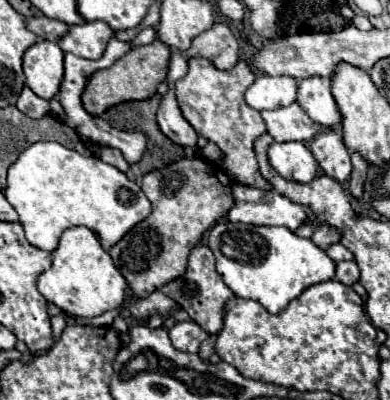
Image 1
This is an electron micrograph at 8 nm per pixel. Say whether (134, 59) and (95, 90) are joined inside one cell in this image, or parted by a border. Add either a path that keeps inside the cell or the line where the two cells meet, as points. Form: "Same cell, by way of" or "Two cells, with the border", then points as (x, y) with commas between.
Same cell, by way of (117, 77)

